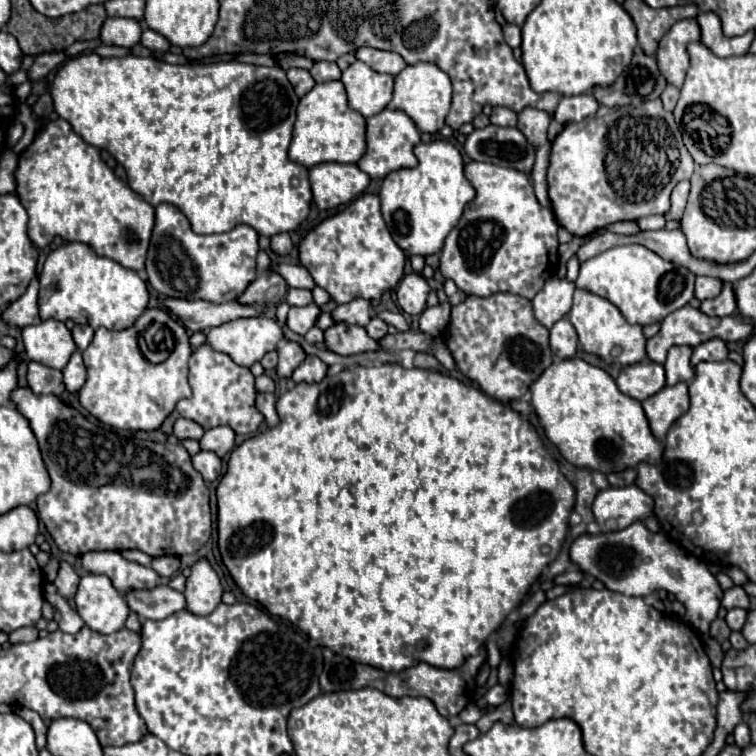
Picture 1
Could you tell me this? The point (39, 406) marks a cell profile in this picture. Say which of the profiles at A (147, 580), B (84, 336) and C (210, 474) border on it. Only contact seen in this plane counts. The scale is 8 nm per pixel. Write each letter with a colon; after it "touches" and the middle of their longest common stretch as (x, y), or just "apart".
A: touches (100, 550)
B: apart
C: touches (197, 470)

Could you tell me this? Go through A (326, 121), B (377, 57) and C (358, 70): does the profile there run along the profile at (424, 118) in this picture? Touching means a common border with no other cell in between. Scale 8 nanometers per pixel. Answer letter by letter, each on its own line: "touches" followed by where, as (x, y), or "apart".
A: apart
B: touches (401, 70)
C: touches (392, 91)

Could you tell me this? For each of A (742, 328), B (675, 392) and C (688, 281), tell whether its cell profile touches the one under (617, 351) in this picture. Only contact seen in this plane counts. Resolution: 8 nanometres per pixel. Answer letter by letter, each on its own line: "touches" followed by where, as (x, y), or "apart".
A: touches (644, 349)
B: apart
C: touches (612, 304)

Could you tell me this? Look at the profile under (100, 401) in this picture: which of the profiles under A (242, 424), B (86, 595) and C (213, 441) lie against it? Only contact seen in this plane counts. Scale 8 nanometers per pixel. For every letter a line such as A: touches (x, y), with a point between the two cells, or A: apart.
A: touches (187, 380)
B: apart
C: apart

